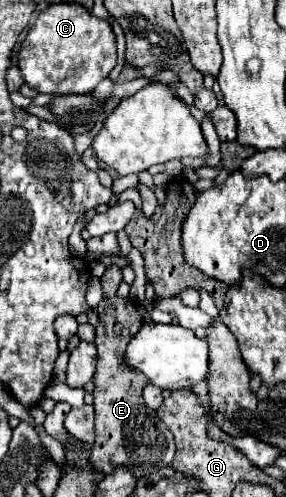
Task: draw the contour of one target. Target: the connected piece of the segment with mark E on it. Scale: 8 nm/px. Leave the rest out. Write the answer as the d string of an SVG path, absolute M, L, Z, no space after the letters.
M108 267L104 277L102 277L102 291L104 291L104 299L100 301L98 315L100 315L100 323L96 327L96 347L98 347L98 367L96 367L96 375L94 375L94 409L96 409L96 441L90 447L90 465L108 475L112 473L116 467L126 467L128 471L132 471L134 477L144 477L146 473L154 473L154 469L162 469L168 467L174 459L174 437L172 433L166 429L166 425L160 421L160 417L156 415L156 411L146 409L146 403L142 401L142 389L148 385L146 377L142 377L142 373L130 373L130 369L122 369L122 353L130 341L130 337L134 337L134 333L140 327L140 317L138 317L138 309L130 299L118 299L116 289L122 281L122 273L120 267Z

